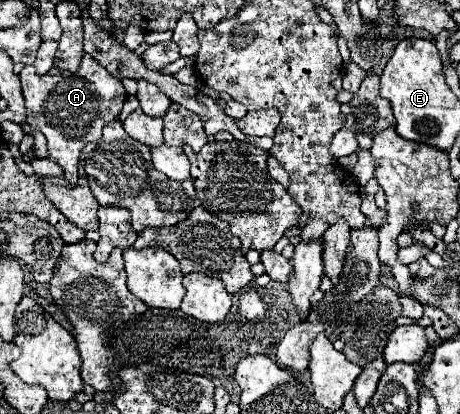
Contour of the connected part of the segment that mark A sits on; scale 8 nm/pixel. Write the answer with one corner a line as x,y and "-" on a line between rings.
88,53
82,57
78,73
60,71
52,67
48,73
38,75
32,65
20,71
22,93
26,99
26,121
34,131
44,133
48,141
48,159
64,169
64,177
70,183
78,181
78,157
86,143
94,143
102,137
104,125
118,119
126,89
122,81
112,77
94,57

